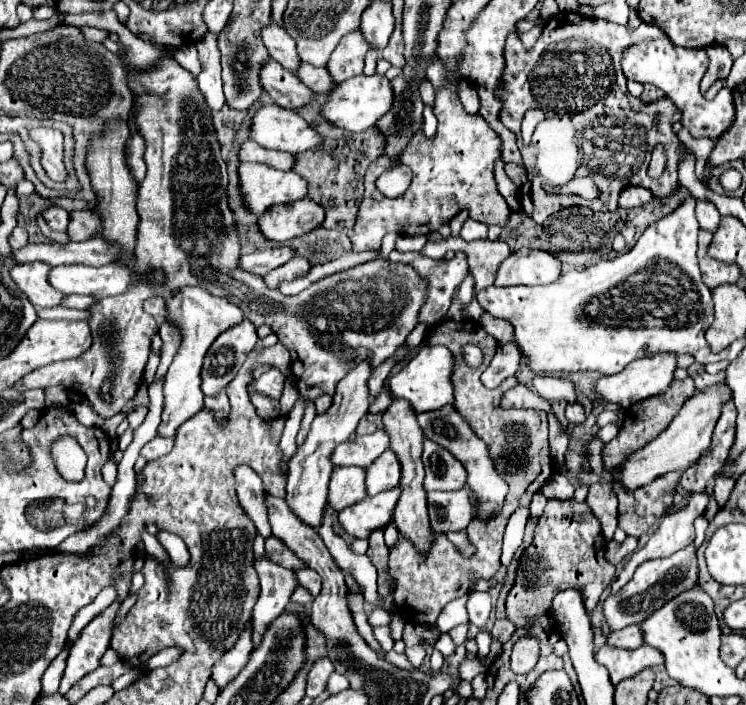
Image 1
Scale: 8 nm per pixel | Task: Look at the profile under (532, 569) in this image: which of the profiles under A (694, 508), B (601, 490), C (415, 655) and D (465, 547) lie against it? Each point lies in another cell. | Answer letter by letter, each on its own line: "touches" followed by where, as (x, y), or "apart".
A: touches (614, 576)
B: touches (596, 519)
C: apart
D: apart

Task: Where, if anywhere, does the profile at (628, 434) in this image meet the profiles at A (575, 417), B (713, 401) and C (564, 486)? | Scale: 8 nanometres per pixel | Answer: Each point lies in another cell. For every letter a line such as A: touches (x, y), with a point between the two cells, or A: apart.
A: apart
B: touches (654, 437)
C: apart

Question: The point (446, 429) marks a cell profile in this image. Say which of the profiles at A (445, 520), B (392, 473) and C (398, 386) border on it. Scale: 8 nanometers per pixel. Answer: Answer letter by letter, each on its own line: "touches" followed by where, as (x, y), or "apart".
A: touches (471, 501)
B: apart
C: touches (435, 409)

